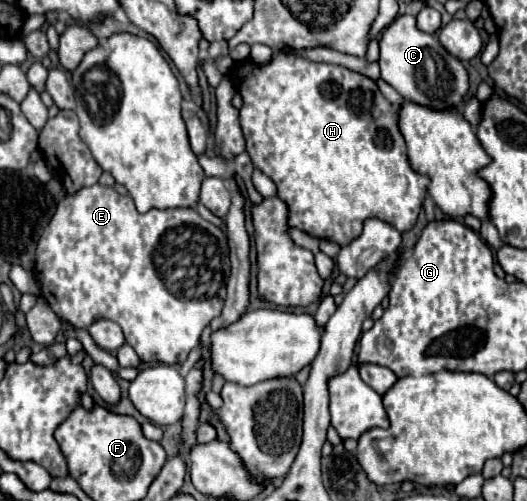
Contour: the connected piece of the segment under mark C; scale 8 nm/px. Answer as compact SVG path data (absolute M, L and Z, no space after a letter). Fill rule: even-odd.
M397 16L383 32L383 38L379 42L381 46L381 56L379 56L379 66L381 66L381 78L393 86L405 100L409 102L415 102L419 106L425 106L425 108L433 108L437 112L443 112L443 110L459 110L467 92L469 92L469 74L465 70L465 66L453 58L441 44L439 40L433 36L433 34L427 34L427 32L421 32L417 28L417 20L415 16Z

